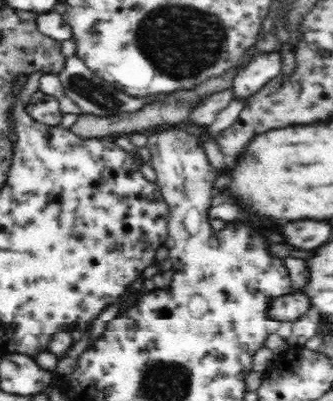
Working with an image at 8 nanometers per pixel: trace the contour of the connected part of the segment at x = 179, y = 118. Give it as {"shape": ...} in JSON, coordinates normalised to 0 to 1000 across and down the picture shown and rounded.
{"shape":[[[763,115],[742,117],[718,155],[676,175],[676,180],[658,185],[658,190],[637,190],[601,212],[592,212],[583,222],[505,234],[492,247],[450,254],[405,279],[378,279],[330,292],[300,292],[282,284],[249,282],[234,289],[228,307],[204,317],[204,324],[237,339],[237,344],[255,344],[255,349],[261,349],[261,344],[312,344],[315,339],[360,342],[372,337],[396,339],[408,332],[447,334],[483,322],[486,317],[529,312],[547,314],[553,304],[568,299],[568,289],[574,289],[580,269],[586,269],[586,264],[598,264],[598,254],[610,254],[610,244],[640,239],[640,232],[652,234],[652,229],[694,222],[700,204],[706,204],[706,190],[712,190],[712,185],[742,165],[748,150],[775,132],[778,127],[766,122]]]}

